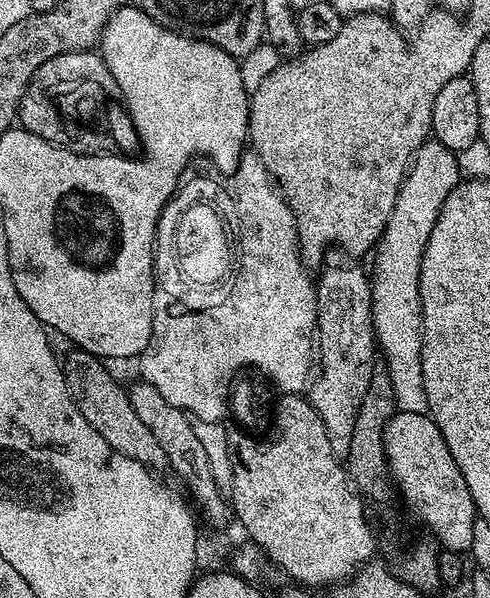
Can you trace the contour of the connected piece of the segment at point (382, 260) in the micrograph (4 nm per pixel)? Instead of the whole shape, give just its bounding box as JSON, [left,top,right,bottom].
[371,137,463,416]

